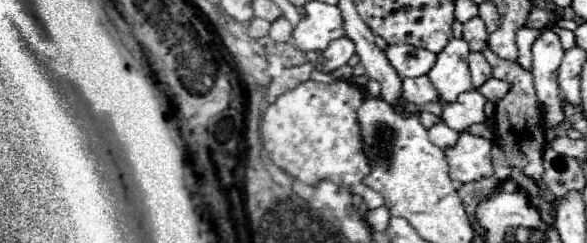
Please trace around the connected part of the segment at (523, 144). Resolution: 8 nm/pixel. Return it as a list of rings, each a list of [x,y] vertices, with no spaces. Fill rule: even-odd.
[[[484,46],[482,54],[486,56],[488,64],[492,66],[492,76],[500,78],[500,80],[504,80],[512,86],[508,90],[508,94],[502,100],[498,100],[496,112],[494,112],[494,130],[496,130],[498,146],[504,152],[510,166],[518,168],[526,178],[534,180],[540,196],[546,196],[546,188],[544,188],[544,182],[542,182],[542,172],[544,172],[542,154],[544,154],[544,148],[546,148],[546,134],[544,134],[544,124],[542,124],[544,106],[540,104],[540,100],[536,96],[532,72],[524,70],[518,62],[498,58],[488,46]]]

